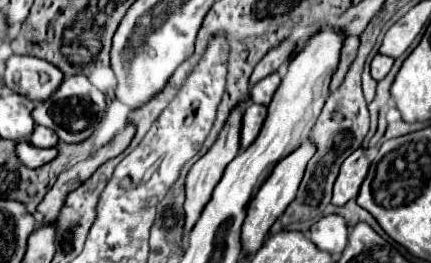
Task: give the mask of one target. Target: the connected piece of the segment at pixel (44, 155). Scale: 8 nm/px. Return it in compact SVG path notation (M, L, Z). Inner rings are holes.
M19 143L17 145L17 157L21 157L21 161L25 161L25 165L37 169L45 163L51 163L57 157L57 147L49 147L49 149L39 149L31 143Z

